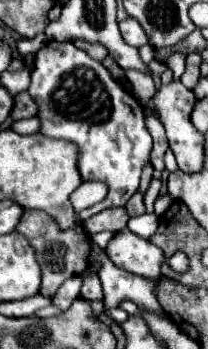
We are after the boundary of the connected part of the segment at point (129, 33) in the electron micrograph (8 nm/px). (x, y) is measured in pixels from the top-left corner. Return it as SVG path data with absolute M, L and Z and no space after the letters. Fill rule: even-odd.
M126 17L124 21L120 21L120 33L122 33L124 41L132 47L140 47L140 45L148 43L148 39L144 37L144 31L140 29L138 21L132 19L132 17Z

